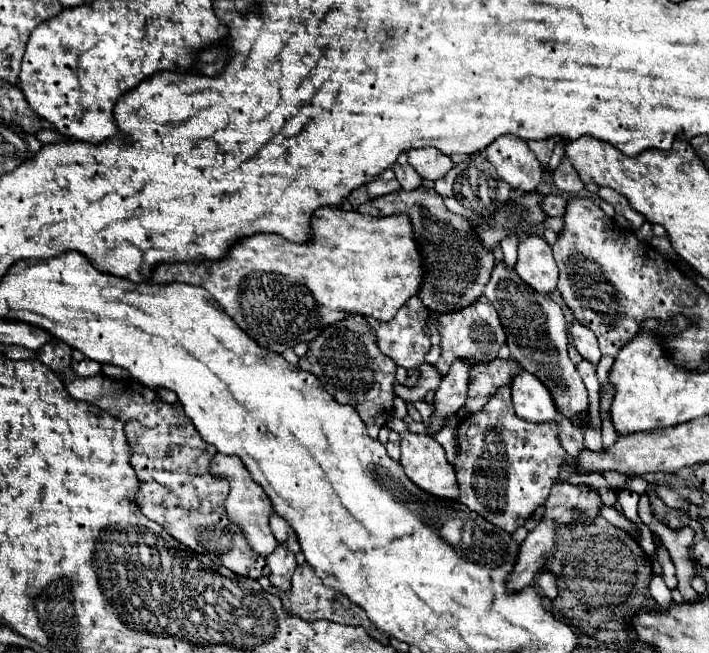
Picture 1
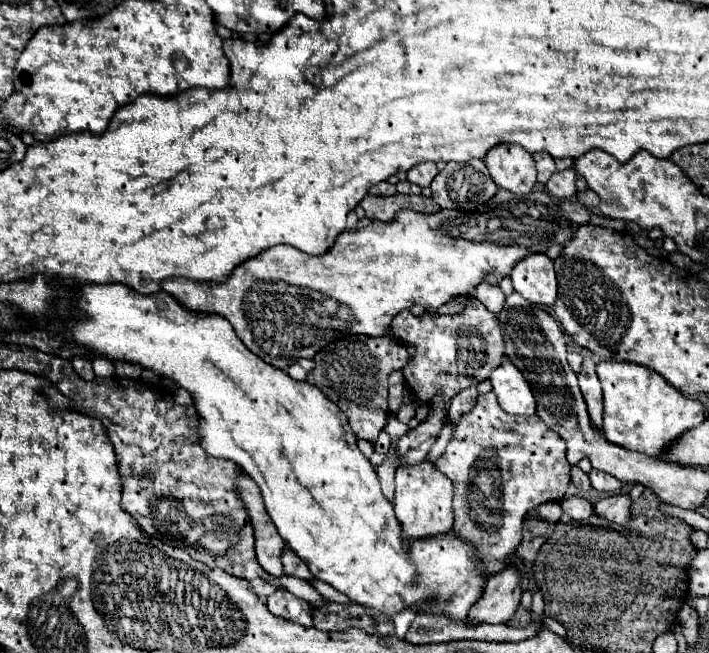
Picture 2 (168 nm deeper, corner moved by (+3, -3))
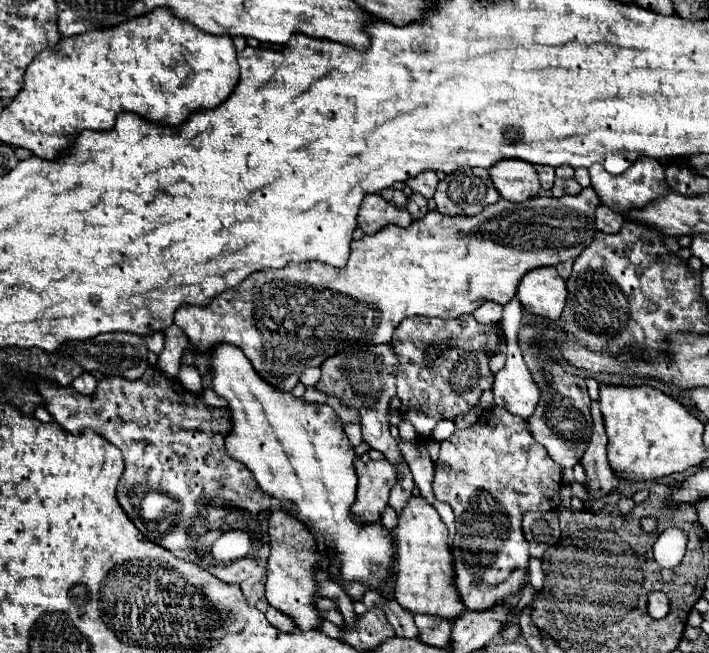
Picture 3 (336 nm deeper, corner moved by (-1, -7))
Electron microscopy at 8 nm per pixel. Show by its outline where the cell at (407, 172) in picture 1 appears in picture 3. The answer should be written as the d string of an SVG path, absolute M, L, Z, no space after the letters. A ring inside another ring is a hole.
M414 192L414 194L408 196L408 206L406 208L412 214L412 218L418 220L418 218L422 218L428 212L428 200L424 196L420 196L420 194Z

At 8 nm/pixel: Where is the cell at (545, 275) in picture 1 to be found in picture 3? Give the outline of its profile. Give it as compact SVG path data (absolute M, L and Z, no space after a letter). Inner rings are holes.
M546 266L524 274L516 296L528 312L558 320L566 304L566 284L554 268Z

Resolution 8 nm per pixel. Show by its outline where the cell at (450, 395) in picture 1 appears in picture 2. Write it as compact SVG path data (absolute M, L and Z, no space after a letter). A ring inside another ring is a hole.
M434 398L430 408L430 416L426 422L420 422L418 428L410 430L396 442L396 456L398 456L398 466L414 466L416 462L424 460L430 446L438 438L438 432L442 428L442 418L446 416L442 408L442 398Z

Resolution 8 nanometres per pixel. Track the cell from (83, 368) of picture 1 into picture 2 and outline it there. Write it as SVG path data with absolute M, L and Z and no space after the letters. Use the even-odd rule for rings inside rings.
M74 358L72 360L72 368L84 380L94 380L96 378L94 376L94 370L92 370L92 362L88 358Z

